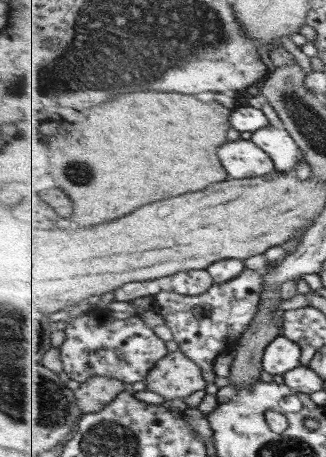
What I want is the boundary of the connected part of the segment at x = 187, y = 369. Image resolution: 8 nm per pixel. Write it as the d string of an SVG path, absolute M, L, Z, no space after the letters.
M180 349L169 352L145 378L146 389L164 400L187 399L207 387L200 364Z

